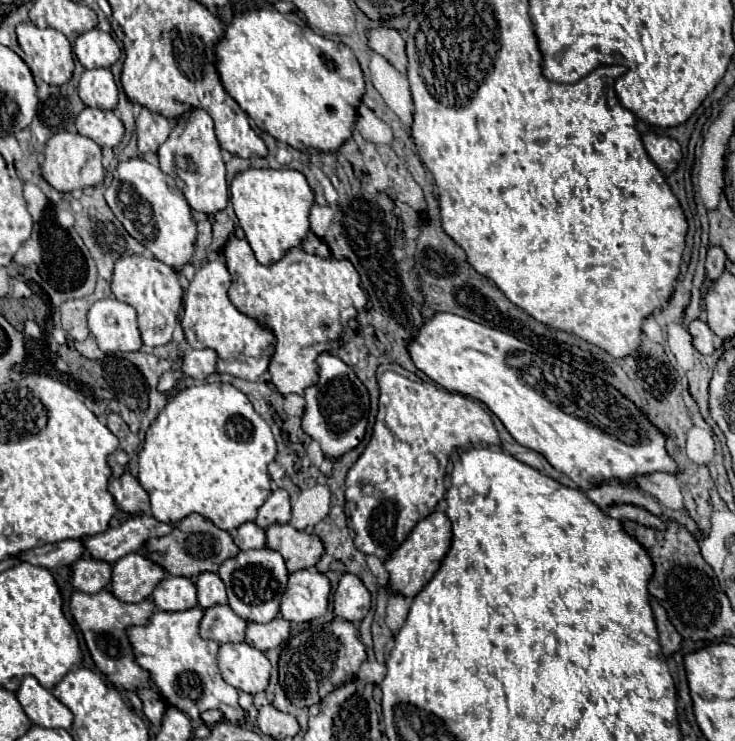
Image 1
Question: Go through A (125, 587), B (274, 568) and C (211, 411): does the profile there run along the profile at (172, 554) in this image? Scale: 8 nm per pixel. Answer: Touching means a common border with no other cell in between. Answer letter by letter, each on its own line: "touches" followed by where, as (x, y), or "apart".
A: touches (155, 561)
B: touches (228, 559)
C: touches (206, 518)

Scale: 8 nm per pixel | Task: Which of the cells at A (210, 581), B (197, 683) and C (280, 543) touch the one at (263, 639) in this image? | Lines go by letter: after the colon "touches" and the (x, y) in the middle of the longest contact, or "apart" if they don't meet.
A: apart
B: apart
C: apart

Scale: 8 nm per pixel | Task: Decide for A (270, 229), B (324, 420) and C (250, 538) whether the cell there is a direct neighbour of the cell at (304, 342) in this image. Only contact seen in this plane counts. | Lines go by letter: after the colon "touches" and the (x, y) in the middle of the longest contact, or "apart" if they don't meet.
A: touches (266, 264)
B: touches (318, 371)
C: apart

